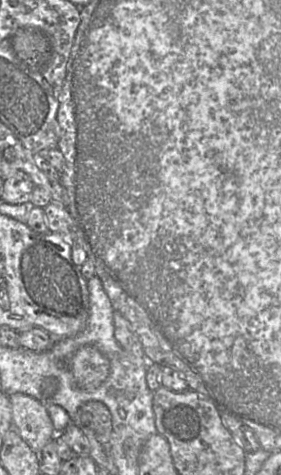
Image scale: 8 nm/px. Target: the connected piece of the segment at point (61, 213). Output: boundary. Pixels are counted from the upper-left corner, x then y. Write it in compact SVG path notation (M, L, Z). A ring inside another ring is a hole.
M52 200L43 209L49 230L69 243L73 262L80 267L86 262L90 253L93 253L82 227L62 202Z

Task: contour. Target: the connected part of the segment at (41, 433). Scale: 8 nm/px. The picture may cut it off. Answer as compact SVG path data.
M23 393L12 394L9 398L13 428L35 453L41 452L57 433L47 406Z

